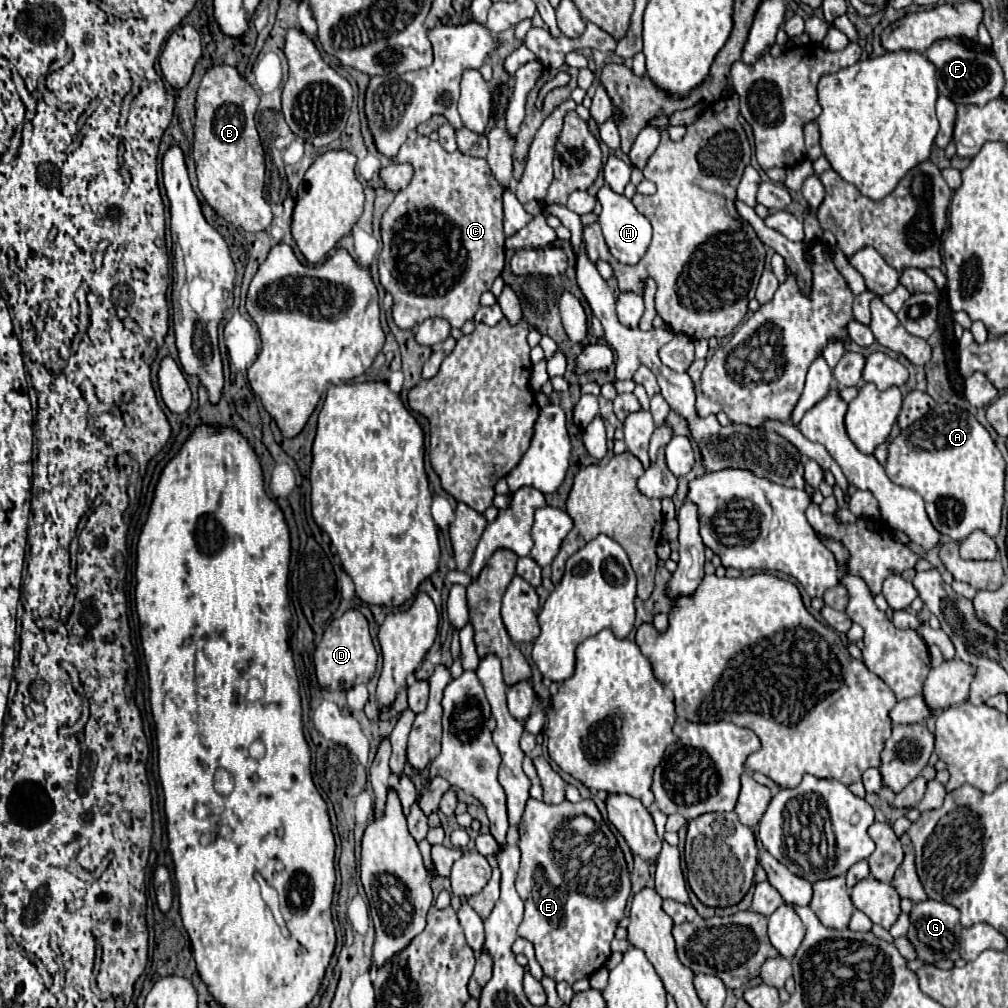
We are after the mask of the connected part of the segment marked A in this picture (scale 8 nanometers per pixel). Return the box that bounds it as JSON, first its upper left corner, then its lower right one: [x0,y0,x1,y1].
[886,403,1006,541]

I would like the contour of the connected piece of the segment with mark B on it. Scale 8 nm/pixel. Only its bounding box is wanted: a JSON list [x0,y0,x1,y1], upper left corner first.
[194,65,272,231]

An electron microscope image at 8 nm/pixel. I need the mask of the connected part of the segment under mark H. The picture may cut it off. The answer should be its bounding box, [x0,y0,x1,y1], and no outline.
[598,185,652,263]

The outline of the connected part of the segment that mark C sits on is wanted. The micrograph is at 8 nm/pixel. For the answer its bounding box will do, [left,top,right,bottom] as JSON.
[378,137,504,329]

